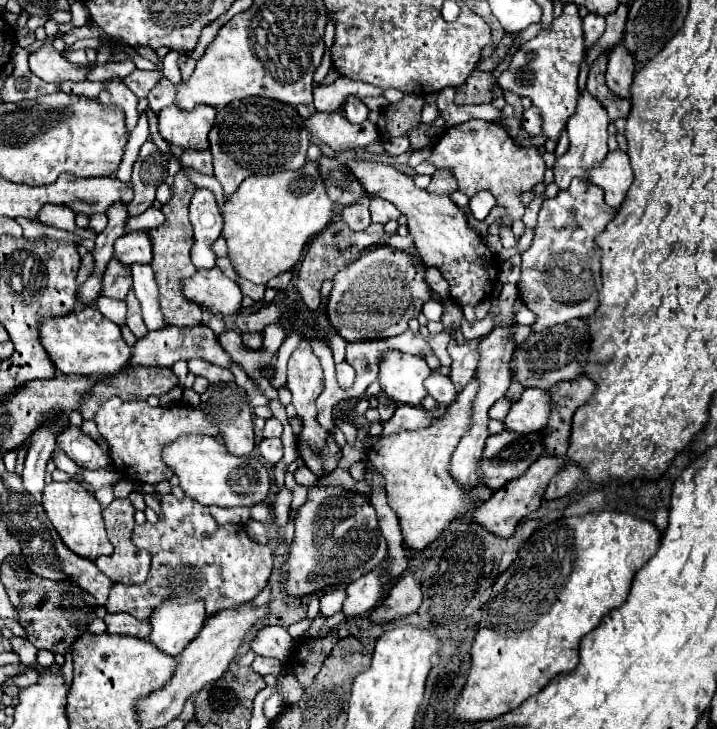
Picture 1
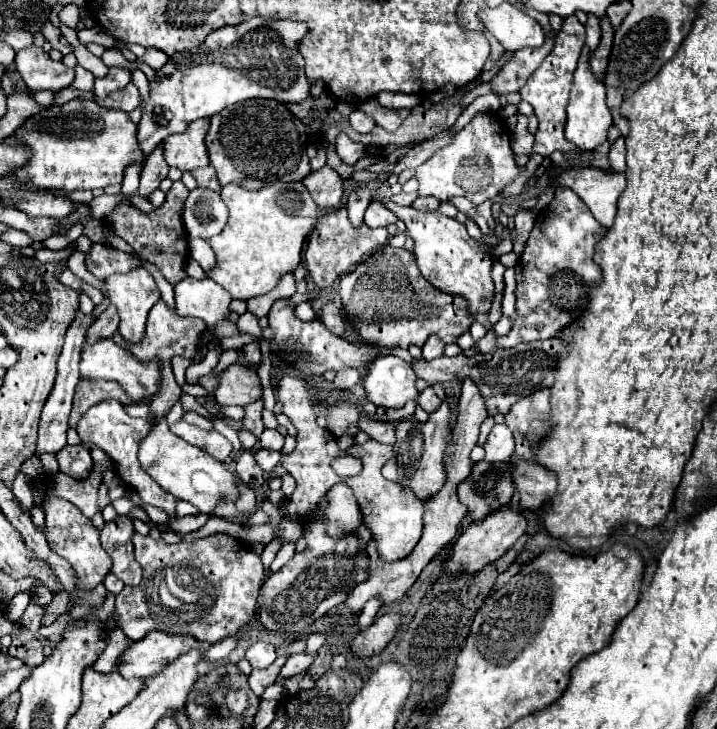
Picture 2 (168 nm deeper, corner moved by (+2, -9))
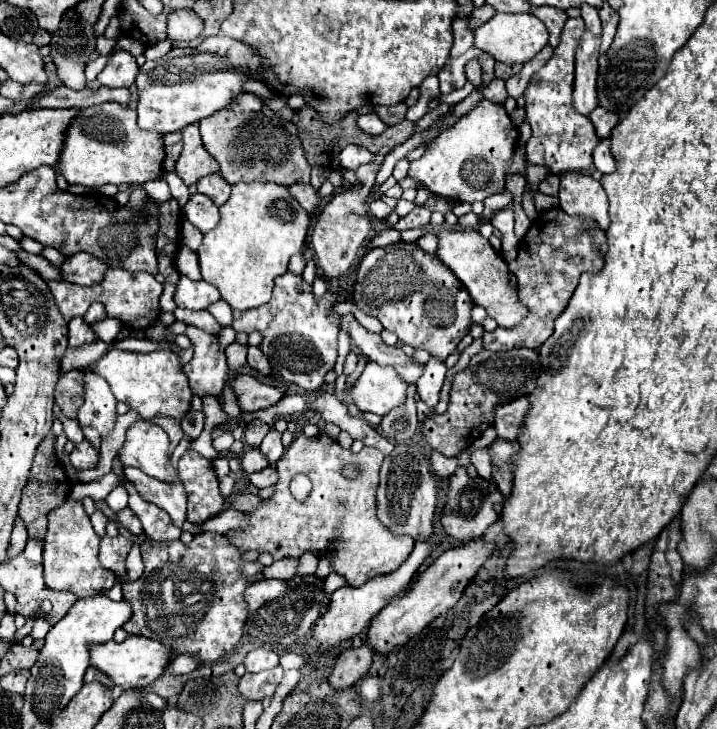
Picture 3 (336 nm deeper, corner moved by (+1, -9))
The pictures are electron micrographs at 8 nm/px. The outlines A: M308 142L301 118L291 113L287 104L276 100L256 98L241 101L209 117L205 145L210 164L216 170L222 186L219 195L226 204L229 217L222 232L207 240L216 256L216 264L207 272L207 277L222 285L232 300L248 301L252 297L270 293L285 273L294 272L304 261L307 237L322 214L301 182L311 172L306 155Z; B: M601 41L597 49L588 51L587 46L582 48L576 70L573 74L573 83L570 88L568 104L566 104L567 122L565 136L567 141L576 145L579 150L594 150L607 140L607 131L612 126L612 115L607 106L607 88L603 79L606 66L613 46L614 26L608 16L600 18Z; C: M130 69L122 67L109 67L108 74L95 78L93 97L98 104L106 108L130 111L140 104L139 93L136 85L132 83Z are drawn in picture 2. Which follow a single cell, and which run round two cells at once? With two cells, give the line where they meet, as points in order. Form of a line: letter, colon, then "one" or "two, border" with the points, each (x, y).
A: two, border (300, 182), (276, 179), (257, 190), (250, 190), (234, 182), (222, 186)
B: two, border (590, 52), (588, 62), (591, 70), (602, 80)
C: two, border (131, 82), (112, 91), (104, 98), (100, 99), (95, 96)

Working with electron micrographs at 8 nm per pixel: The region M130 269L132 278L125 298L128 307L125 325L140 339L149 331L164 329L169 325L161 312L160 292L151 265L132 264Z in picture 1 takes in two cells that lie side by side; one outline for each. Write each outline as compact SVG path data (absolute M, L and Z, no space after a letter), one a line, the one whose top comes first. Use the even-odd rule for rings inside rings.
M132 264L131 287L141 305L143 320L148 331L157 331L169 326L161 312L160 292L157 288L154 271L148 264Z
M130 287L128 295L126 295L125 302L127 302L128 307L125 325L130 328L137 339L144 338L149 331L145 320L143 320L141 305L138 303L138 299L136 295L134 295L132 287Z

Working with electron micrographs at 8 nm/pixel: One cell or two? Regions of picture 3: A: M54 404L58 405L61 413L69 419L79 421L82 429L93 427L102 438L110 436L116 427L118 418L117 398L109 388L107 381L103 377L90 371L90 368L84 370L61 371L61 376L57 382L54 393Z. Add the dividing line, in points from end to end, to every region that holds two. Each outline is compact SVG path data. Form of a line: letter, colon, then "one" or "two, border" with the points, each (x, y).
A: two, border (84, 370), (84, 395), (83, 401), (76, 412), (76, 418)

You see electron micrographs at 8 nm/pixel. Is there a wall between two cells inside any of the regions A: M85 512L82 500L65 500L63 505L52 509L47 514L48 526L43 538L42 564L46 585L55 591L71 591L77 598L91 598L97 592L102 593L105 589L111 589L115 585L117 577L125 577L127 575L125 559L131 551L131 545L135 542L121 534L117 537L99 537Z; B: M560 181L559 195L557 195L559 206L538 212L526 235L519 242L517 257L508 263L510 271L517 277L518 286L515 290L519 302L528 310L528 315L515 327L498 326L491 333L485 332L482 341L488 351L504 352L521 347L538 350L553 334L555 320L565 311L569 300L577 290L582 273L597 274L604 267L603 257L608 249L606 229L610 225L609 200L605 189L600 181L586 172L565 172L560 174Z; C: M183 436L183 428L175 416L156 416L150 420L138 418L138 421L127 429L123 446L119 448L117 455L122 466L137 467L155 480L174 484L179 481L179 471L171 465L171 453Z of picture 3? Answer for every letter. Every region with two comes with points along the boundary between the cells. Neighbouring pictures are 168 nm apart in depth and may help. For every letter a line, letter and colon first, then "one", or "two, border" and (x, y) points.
A: two, border (102, 537), (98, 548), (98, 561), (116, 577)
B: two, border (559, 206), (569, 214), (577, 213), (590, 216), (605, 231)
C: two, border (150, 420), (152, 424), (160, 426), (169, 437), (169, 450), (171, 452)

